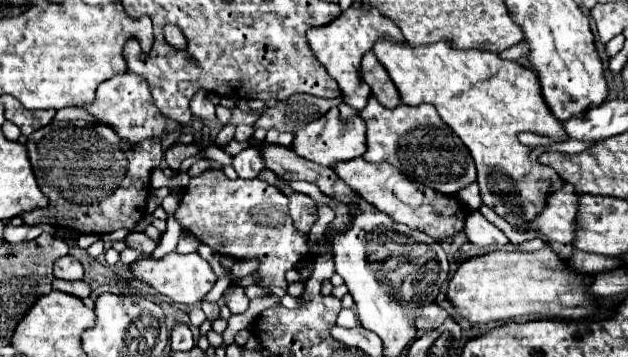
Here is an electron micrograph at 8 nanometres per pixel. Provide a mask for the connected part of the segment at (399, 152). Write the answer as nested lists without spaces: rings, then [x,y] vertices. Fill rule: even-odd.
[[[373,95],[367,107],[359,113],[367,127],[367,151],[363,159],[371,163],[391,163],[405,171],[411,181],[429,185],[441,193],[453,195],[461,187],[475,181],[475,163],[463,141],[443,123],[435,107],[399,105],[395,109],[383,107]]]

